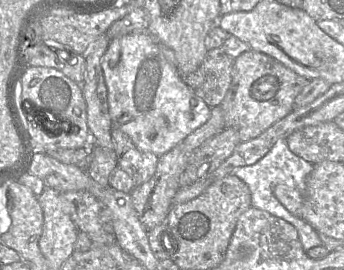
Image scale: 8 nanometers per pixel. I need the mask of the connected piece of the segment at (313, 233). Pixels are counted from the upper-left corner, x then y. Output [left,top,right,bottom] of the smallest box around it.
[232,139,323,252]

